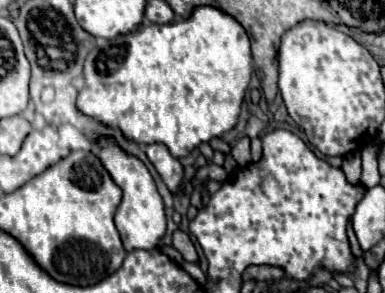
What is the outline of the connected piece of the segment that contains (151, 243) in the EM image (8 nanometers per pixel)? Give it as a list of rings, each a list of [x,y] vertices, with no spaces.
[[[100,139],[98,147],[100,147],[100,153],[98,153],[100,161],[104,163],[108,173],[112,175],[114,183],[124,193],[122,201],[116,209],[114,221],[116,221],[116,227],[120,231],[120,237],[122,237],[122,243],[124,243],[126,251],[154,249],[166,233],[166,215],[164,215],[162,197],[156,189],[156,183],[154,183],[150,171],[146,169],[146,165],[140,159],[124,153],[112,139]]]

